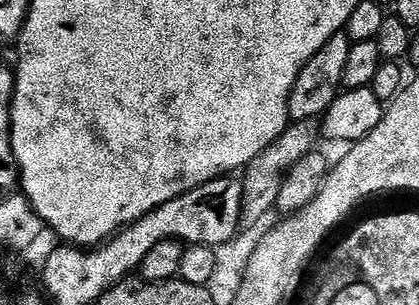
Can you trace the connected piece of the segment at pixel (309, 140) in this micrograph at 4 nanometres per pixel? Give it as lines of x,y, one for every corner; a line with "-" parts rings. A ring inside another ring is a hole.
293,122
289,124
282,136
271,142
266,149
258,153
247,166
242,169
240,184
242,185
242,206
239,209
239,225
241,229
253,227
265,212
276,208
278,194
282,189
282,181
288,175
294,164
315,150
319,140
319,122

